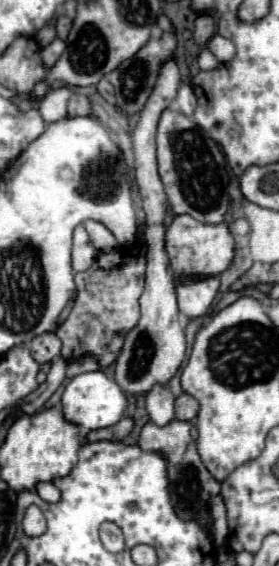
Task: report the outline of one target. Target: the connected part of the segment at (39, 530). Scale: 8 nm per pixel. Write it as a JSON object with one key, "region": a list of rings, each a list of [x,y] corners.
{"region":[[[31,505],[25,511],[22,527],[24,527],[24,533],[26,533],[27,536],[40,536],[42,533],[45,533],[47,523],[39,507]]]}

